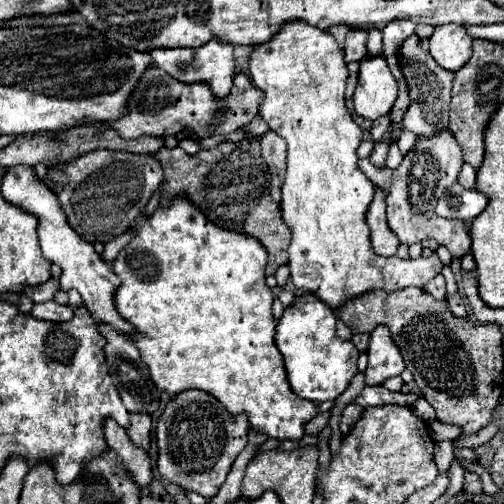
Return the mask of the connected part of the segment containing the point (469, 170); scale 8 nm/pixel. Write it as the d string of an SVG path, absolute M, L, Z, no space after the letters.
M462 164L462 170L458 174L458 184L466 190L472 190L476 182L476 170L470 164Z

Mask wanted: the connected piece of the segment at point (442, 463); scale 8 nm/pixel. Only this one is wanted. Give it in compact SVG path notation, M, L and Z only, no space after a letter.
M440 442L440 444L436 444L434 462L436 462L438 470L440 472L448 472L452 460L454 460L454 444L452 442Z

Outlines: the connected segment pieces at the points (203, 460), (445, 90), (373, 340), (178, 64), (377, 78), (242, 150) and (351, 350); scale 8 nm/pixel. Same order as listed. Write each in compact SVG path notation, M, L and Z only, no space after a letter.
M184 390L174 396L164 408L156 424L158 444L158 472L162 478L202 494L204 498L216 496L226 480L234 458L248 444L248 418L246 414L230 414L222 402L202 390Z
M416 34L402 42L398 50L398 62L400 62L400 70L408 86L408 96L410 96L410 106L402 118L402 126L414 132L416 136L432 136L438 130L448 128L450 90L452 90L454 72L436 64L436 60L428 52L428 40L418 38Z
M376 326L370 332L368 342L368 368L364 372L368 386L380 386L392 376L400 376L404 370L404 358L400 348L390 336L388 326Z
M212 38L208 44L200 48L156 48L150 54L154 58L154 64L158 64L158 68L162 68L172 78L180 82L206 82L212 84L214 96L228 96L234 76L232 50L234 50L232 44L224 44L218 38Z
M366 56L360 60L358 86L352 96L358 116L376 120L388 114L398 96L398 82L392 76L384 56Z
M260 138L222 142L212 150L200 150L196 154L186 154L182 148L162 148L156 158L164 168L166 182L162 204L176 194L186 194L220 228L244 230L244 234L260 240L270 256L268 276L288 262L292 232L282 220L280 206L270 200L270 174L260 156Z
M314 294L298 298L296 304L284 308L284 314L276 324L274 338L286 366L290 388L296 396L312 402L336 400L358 374L358 350L352 342L342 342L336 338L336 314Z

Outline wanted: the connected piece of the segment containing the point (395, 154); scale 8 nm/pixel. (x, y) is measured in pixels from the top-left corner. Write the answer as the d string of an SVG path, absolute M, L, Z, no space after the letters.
M392 142L389 146L387 158L386 158L386 167L390 169L397 168L403 160L403 155L401 154L397 144Z

